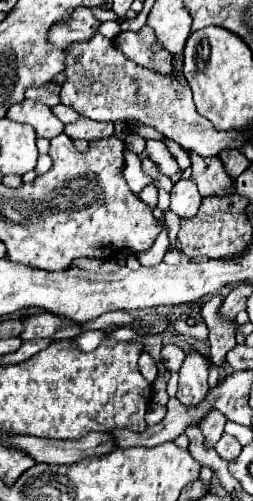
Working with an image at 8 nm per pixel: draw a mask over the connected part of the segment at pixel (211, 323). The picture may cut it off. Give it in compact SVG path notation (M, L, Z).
M211 296L209 302L205 302L205 306L201 308L203 320L209 328L209 342L211 342L211 350L209 350L209 362L219 370L219 382L223 382L225 378L225 354L231 350L235 342L235 328L237 324L231 320L217 320L217 308L221 306L223 296Z

